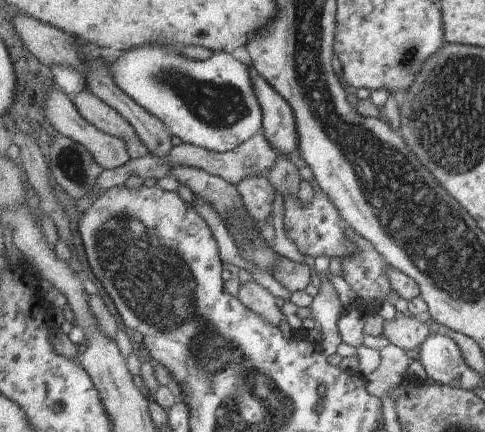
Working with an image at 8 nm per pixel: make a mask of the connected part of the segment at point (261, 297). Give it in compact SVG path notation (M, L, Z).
M250 280L240 289L239 297L251 311L260 313L271 325L282 326L286 322L286 314L278 306L278 300L272 292L268 292L264 286Z

